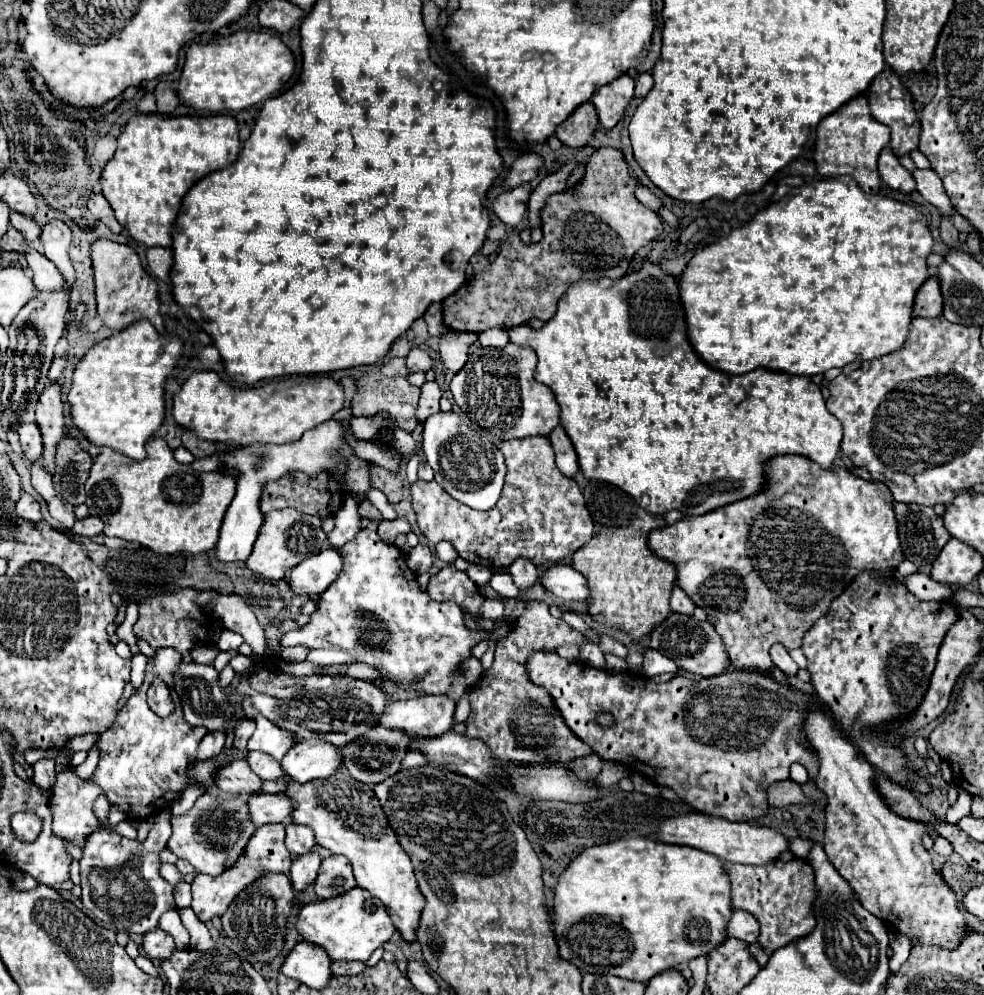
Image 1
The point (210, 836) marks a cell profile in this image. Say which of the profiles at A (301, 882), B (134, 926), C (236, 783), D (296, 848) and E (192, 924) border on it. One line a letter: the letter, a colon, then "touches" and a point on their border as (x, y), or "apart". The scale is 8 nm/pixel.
A: apart
B: touches (170, 833)
C: touches (235, 795)
D: apart
E: apart

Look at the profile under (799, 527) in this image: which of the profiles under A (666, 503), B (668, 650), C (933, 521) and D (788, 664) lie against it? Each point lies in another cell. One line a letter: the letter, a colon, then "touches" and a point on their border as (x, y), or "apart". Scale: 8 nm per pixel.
A: touches (764, 481)
B: touches (722, 638)
C: touches (898, 531)
D: touches (771, 646)

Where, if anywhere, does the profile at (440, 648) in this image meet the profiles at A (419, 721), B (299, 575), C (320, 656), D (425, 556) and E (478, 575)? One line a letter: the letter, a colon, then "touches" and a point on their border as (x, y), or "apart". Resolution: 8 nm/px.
A: touches (432, 694)
B: touches (337, 576)
C: touches (339, 649)
D: touches (404, 559)
E: apart

